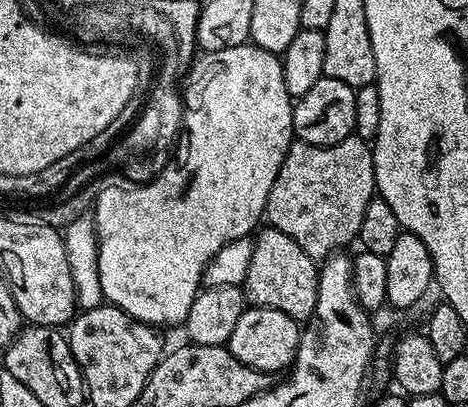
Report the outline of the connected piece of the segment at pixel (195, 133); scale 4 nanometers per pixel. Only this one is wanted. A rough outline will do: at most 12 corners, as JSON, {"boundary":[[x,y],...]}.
{"boundary":[[203,52],[183,139],[93,213],[104,299],[182,327],[295,138],[280,55]]}

